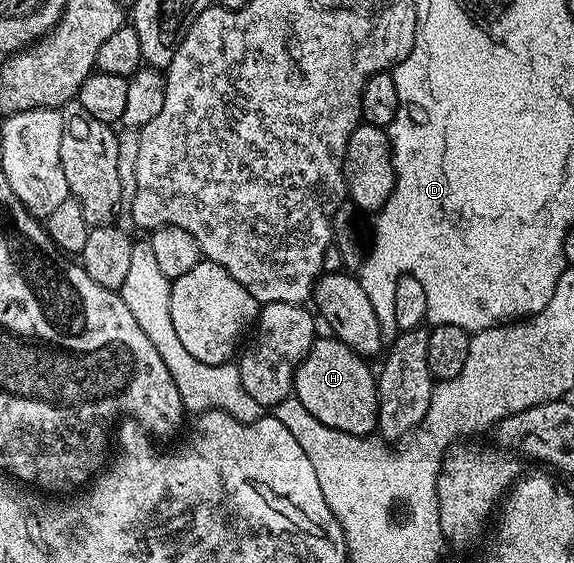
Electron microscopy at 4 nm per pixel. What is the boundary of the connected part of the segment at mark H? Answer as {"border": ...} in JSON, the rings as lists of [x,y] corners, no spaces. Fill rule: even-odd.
{"border":[[[315,338],[312,349],[294,374],[293,398],[298,399],[300,405],[304,405],[304,409],[308,409],[312,417],[316,417],[316,421],[324,421],[324,425],[332,429],[340,429],[349,435],[373,436],[378,426],[378,385],[375,372],[370,372],[370,367],[366,363],[369,362],[363,356],[348,349],[346,343],[336,338]]]}

